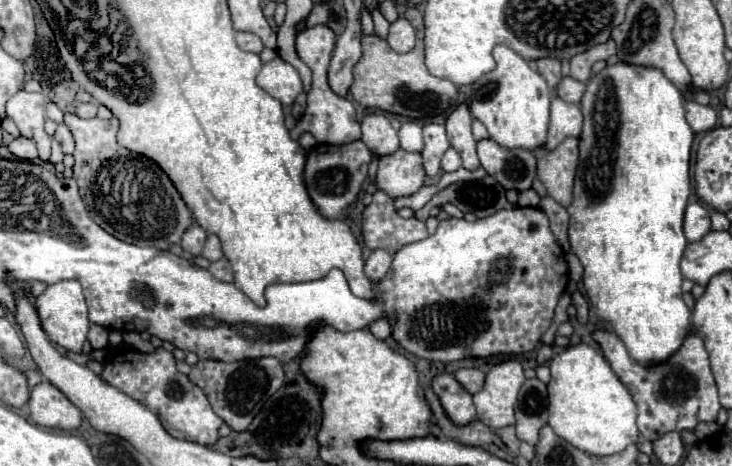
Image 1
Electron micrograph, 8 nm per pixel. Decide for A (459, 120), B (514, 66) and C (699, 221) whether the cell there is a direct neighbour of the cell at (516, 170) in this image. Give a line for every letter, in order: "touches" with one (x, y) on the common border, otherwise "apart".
A: touches (477, 154)
B: touches (511, 149)
C: apart

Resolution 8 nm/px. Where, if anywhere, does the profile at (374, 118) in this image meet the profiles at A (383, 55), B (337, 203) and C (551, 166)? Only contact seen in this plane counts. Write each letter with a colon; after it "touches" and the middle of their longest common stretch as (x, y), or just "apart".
A: touches (378, 110)
B: touches (366, 146)
C: apart

